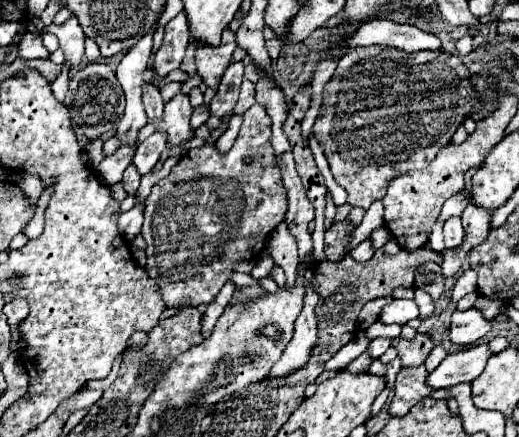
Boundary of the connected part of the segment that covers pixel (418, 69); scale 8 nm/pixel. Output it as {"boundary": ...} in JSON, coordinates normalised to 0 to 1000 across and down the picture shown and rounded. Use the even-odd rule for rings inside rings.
{"boundary":[[[740,103],[674,108],[655,130],[644,176],[624,199],[624,231],[605,281],[605,314],[624,341],[647,419],[667,432],[671,465],[709,478],[717,460],[744,446],[744,419],[755,400],[825,382],[840,359],[836,341],[863,327],[879,291],[894,281],[898,263],[921,254],[921,245],[917,208],[906,199],[906,162],[890,149],[882,126],[840,117],[840,149],[798,149],[798,126],[771,112]]]}

